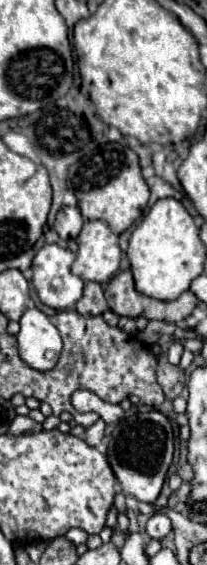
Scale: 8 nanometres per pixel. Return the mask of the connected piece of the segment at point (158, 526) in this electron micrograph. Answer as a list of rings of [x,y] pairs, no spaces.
[[[153,514],[153,516],[149,518],[149,522],[147,522],[147,534],[149,534],[151,538],[161,540],[161,538],[165,538],[169,532],[171,532],[171,520],[169,520],[165,514]]]

